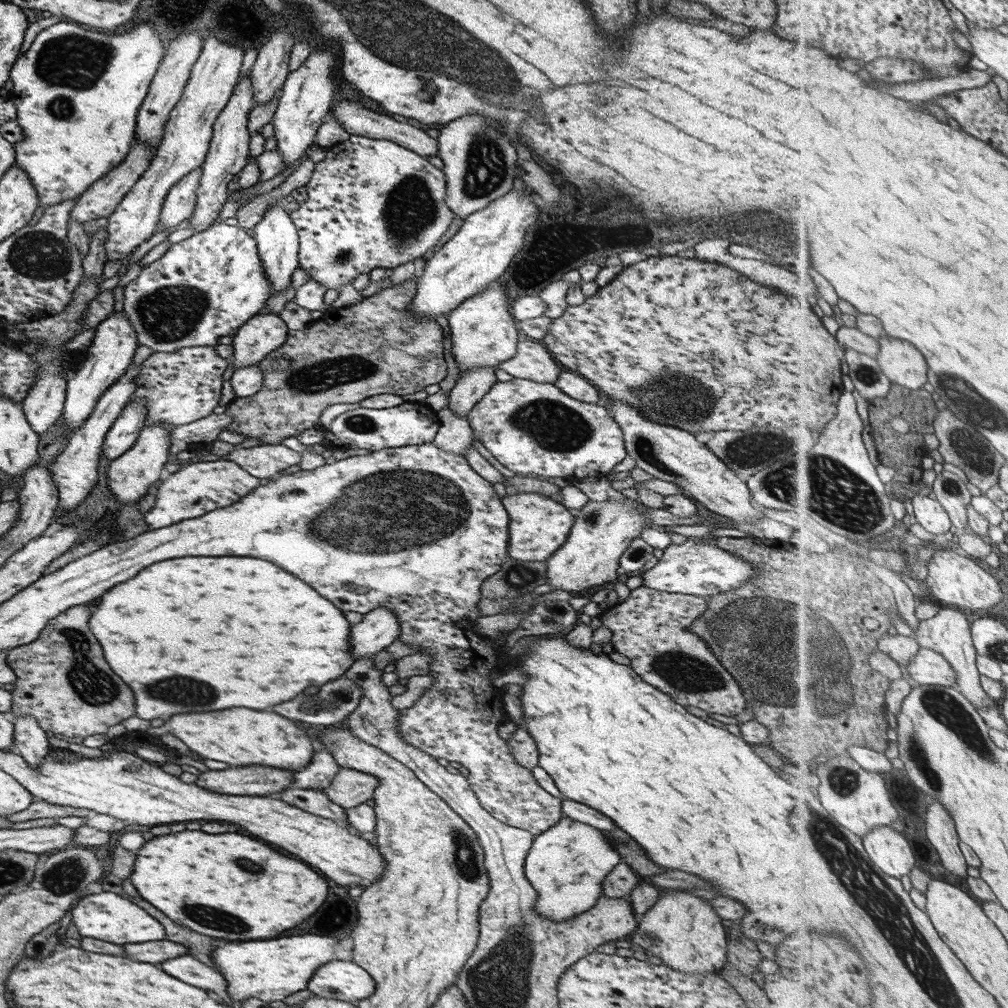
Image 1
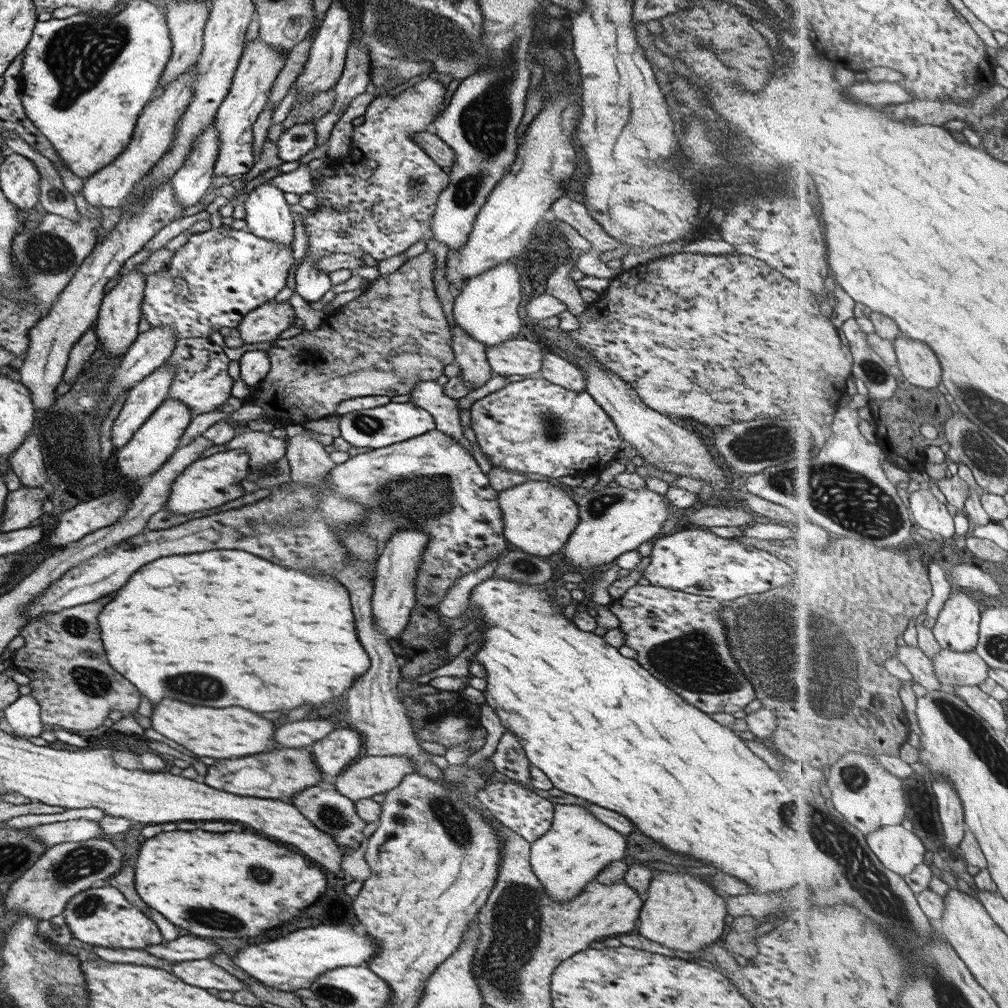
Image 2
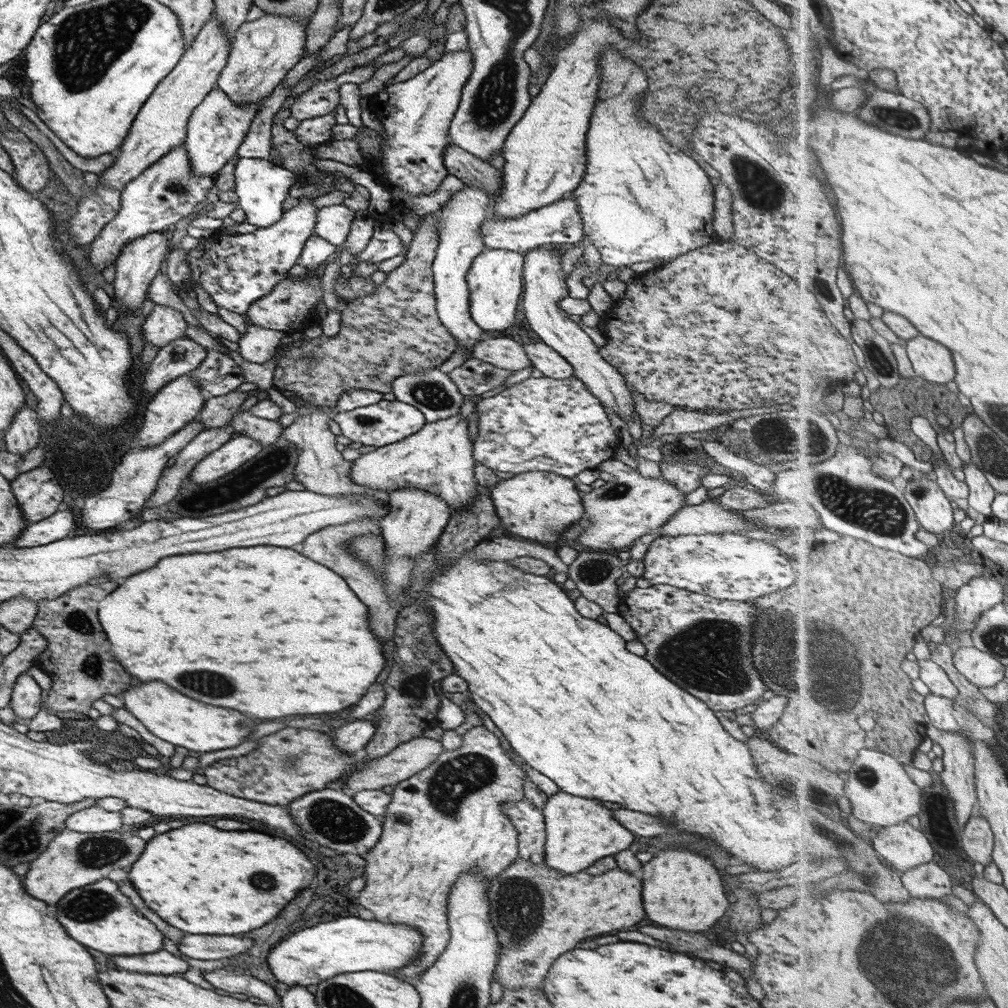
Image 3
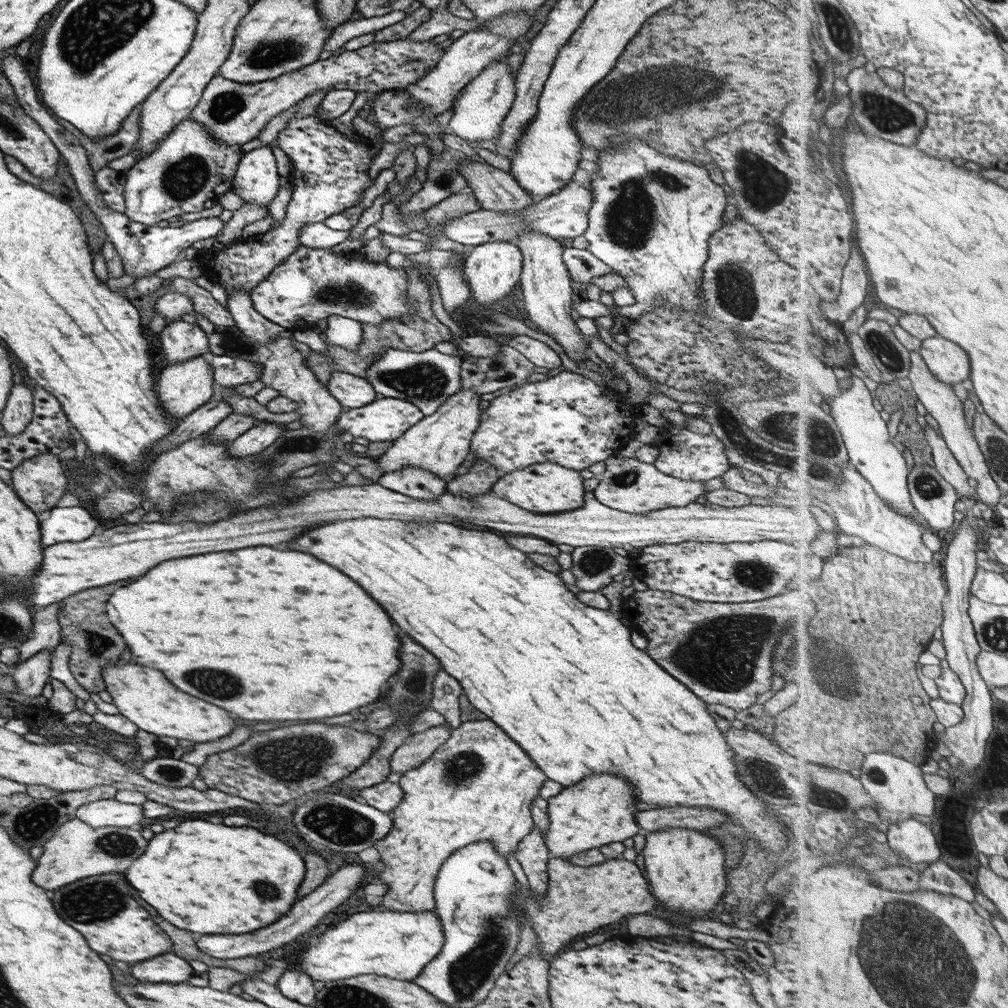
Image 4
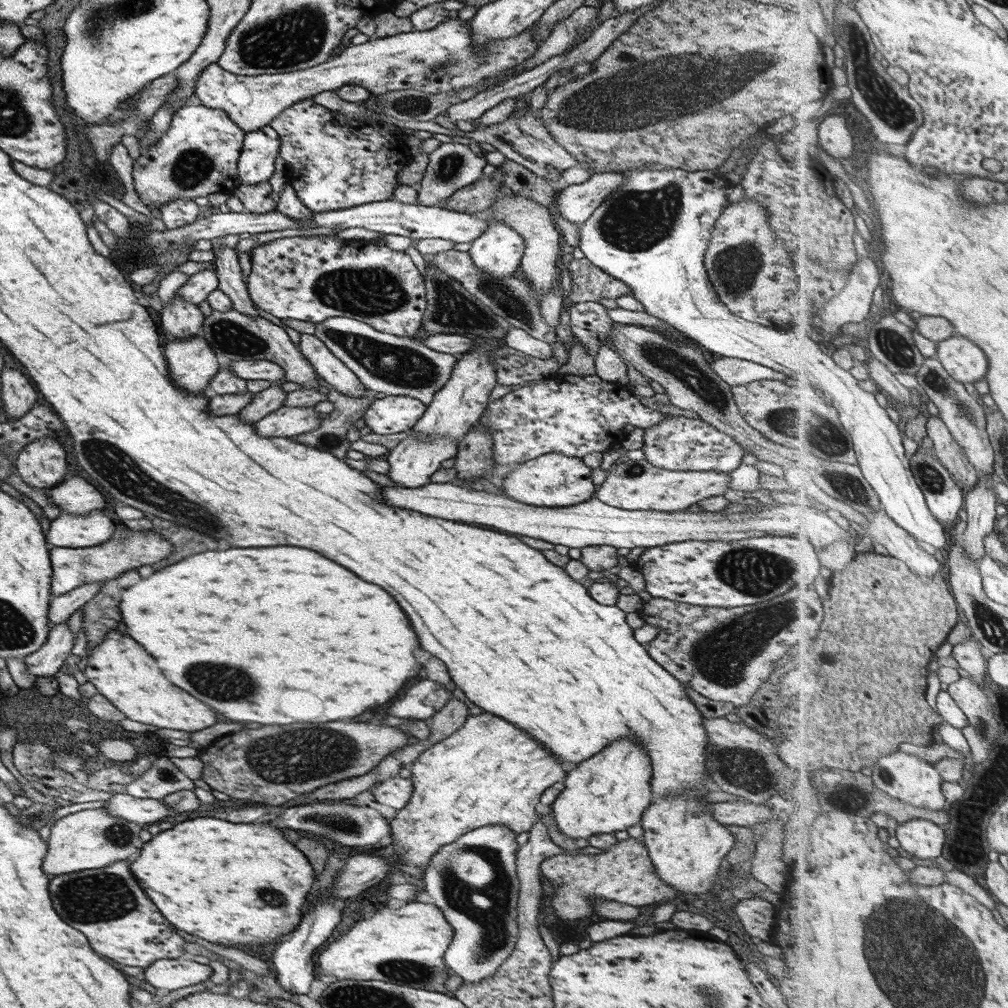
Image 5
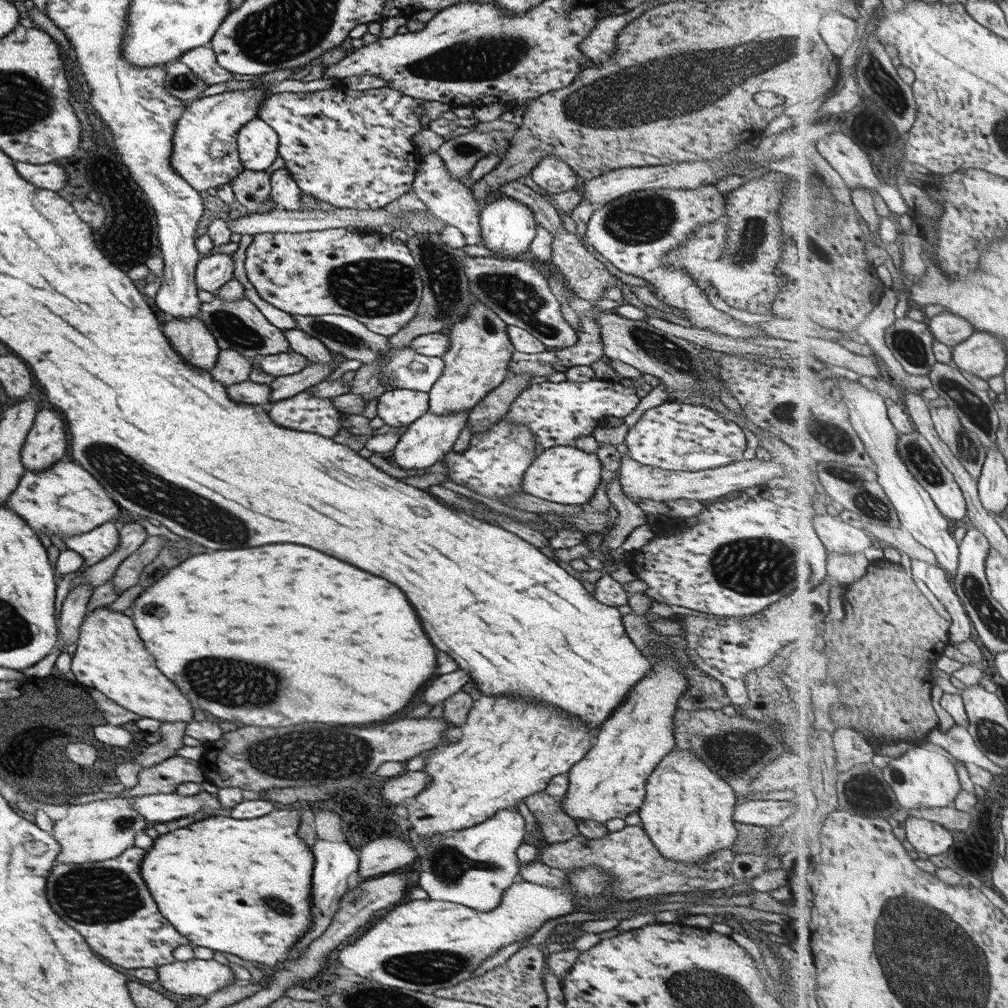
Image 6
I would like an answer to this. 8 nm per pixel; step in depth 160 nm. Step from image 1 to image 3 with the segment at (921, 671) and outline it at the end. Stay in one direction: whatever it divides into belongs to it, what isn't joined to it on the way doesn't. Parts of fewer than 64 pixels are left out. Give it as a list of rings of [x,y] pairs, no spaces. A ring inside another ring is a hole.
[[[964,645],[955,650],[955,666],[978,687],[997,686],[1005,678],[1005,665],[992,654],[973,645]]]

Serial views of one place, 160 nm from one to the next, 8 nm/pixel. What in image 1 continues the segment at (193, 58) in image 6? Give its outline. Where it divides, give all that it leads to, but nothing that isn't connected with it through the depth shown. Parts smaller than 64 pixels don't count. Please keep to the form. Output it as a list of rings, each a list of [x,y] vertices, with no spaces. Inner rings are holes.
[[[200,166],[182,176],[165,195],[158,220],[163,222],[163,230],[167,231],[190,218],[194,209],[197,185],[201,176]]]

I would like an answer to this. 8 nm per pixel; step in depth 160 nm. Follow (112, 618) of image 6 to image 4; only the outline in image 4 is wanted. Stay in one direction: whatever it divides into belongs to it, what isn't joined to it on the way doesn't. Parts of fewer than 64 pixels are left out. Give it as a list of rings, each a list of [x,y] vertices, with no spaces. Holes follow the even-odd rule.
[[[119,660],[105,665],[101,669],[101,678],[105,685],[104,690],[111,696],[111,702],[119,711],[119,715],[135,724],[137,729],[154,736],[167,736],[194,744],[215,743],[236,727],[225,710],[177,690],[161,676],[159,670]]]

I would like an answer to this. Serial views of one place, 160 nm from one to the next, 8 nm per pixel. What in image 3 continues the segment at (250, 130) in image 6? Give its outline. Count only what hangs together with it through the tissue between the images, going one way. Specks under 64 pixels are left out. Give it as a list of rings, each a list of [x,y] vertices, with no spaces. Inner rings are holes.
[[[241,158],[236,160],[234,166],[233,192],[237,195],[237,206],[245,213],[244,222],[257,228],[273,226],[281,218],[281,203],[288,197],[291,184],[298,180],[299,175],[284,167],[270,163],[262,158]]]

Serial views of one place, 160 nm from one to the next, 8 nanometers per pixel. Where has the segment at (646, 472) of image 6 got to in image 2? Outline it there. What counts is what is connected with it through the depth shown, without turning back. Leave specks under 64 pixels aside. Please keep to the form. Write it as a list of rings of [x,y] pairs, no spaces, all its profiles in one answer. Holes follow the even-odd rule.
[[[606,484],[580,496],[576,502],[579,521],[562,546],[563,562],[578,572],[608,567],[614,558],[659,535],[667,519],[668,500],[647,487],[631,490]]]

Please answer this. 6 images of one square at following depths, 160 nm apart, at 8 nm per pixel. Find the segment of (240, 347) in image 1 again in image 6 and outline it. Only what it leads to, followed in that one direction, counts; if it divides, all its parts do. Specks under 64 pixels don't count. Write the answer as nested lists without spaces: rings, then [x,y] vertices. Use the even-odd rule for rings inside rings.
[[[327,228],[325,230],[313,230],[313,232],[273,232],[255,234],[253,241],[245,249],[245,264],[244,270],[247,280],[257,292],[259,297],[266,303],[287,312],[287,314],[298,314],[299,316],[321,316],[326,314],[340,314],[341,316],[348,316],[354,318],[365,326],[367,330],[380,334],[381,336],[391,337],[402,326],[405,326],[412,318],[421,300],[422,282],[419,277],[416,264],[411,257],[410,250],[406,248],[405,244],[395,244],[389,239],[389,235],[381,236],[377,231],[368,231],[365,235],[355,233],[355,231],[347,231],[345,228]]]

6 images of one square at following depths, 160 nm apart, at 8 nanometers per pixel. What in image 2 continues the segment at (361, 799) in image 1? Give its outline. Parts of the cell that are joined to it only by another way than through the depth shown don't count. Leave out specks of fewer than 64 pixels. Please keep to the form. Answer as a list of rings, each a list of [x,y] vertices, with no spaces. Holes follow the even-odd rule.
[[[366,755],[337,775],[333,786],[339,794],[355,802],[397,787],[405,775],[413,773],[413,767],[414,764],[402,756]]]

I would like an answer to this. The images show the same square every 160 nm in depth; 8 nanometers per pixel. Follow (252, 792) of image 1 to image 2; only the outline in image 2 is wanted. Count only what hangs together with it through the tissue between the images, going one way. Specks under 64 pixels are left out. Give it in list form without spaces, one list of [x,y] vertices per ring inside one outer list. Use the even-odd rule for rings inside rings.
[[[279,748],[265,754],[253,754],[235,760],[216,759],[214,764],[207,765],[205,784],[231,792],[237,796],[253,796],[253,798],[287,798],[301,792],[303,789],[316,786],[321,780],[319,770],[315,768],[312,754],[303,748]]]

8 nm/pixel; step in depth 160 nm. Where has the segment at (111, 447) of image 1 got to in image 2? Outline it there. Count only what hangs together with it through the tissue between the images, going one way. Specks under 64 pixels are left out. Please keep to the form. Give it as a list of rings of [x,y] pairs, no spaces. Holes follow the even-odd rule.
[[[160,365],[133,385],[111,427],[112,446],[119,450],[168,395],[173,368]]]

